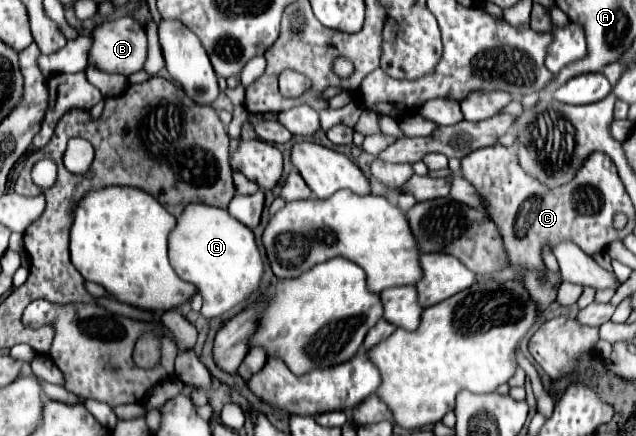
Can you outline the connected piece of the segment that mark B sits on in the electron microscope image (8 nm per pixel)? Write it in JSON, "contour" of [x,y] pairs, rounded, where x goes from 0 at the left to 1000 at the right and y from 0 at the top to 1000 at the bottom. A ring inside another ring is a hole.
{"contour":[[[197,37],[187,46],[159,50],[156,60],[146,64],[143,83],[146,83],[146,101],[140,110],[137,142],[153,161],[171,170],[193,170],[193,174],[206,174],[209,165],[225,161],[225,147],[231,138],[231,78],[209,41]]]}

